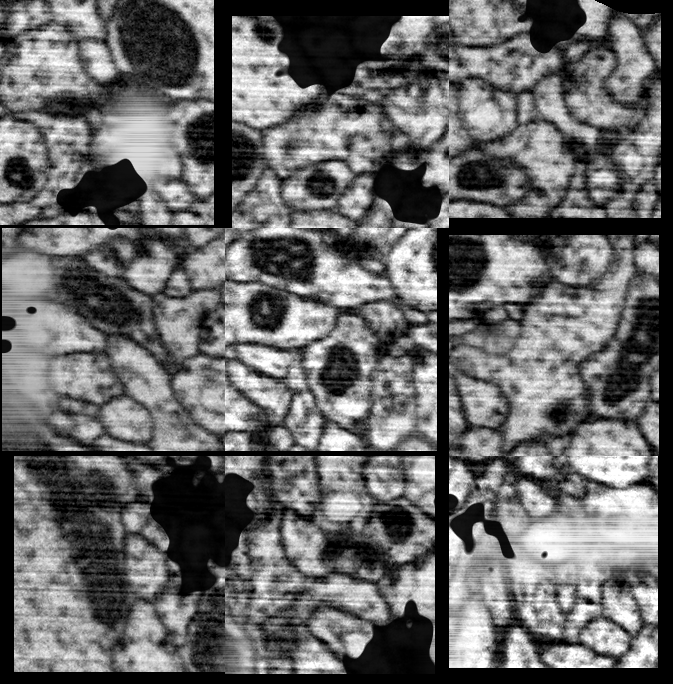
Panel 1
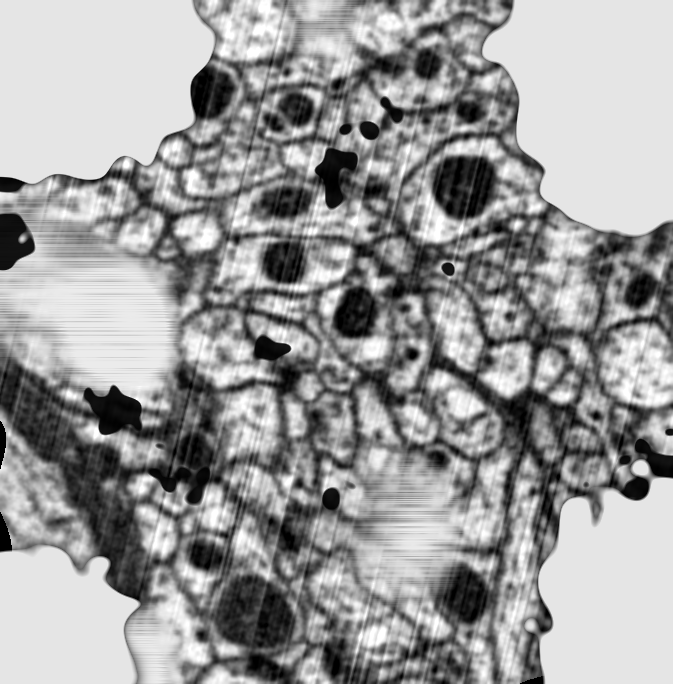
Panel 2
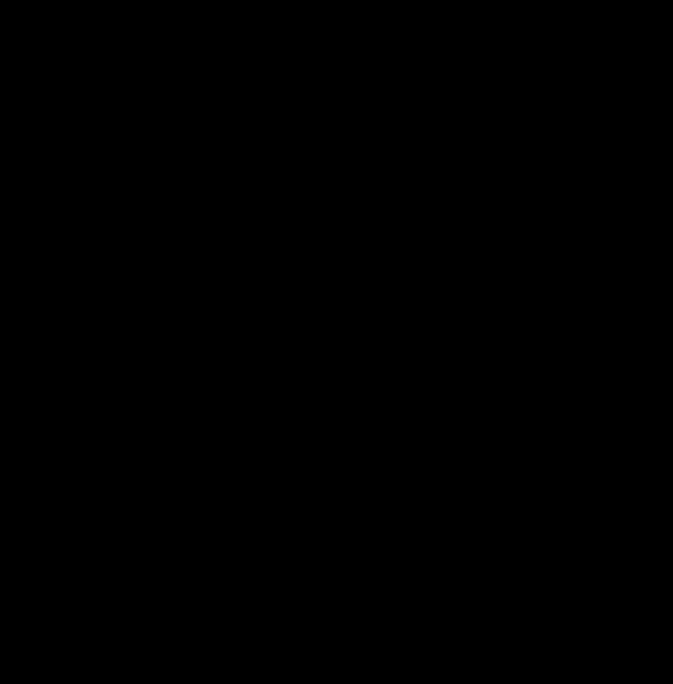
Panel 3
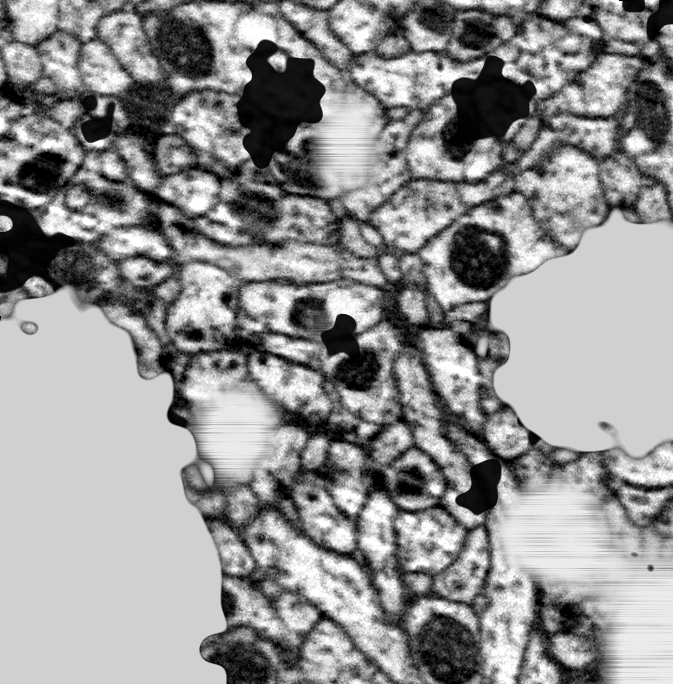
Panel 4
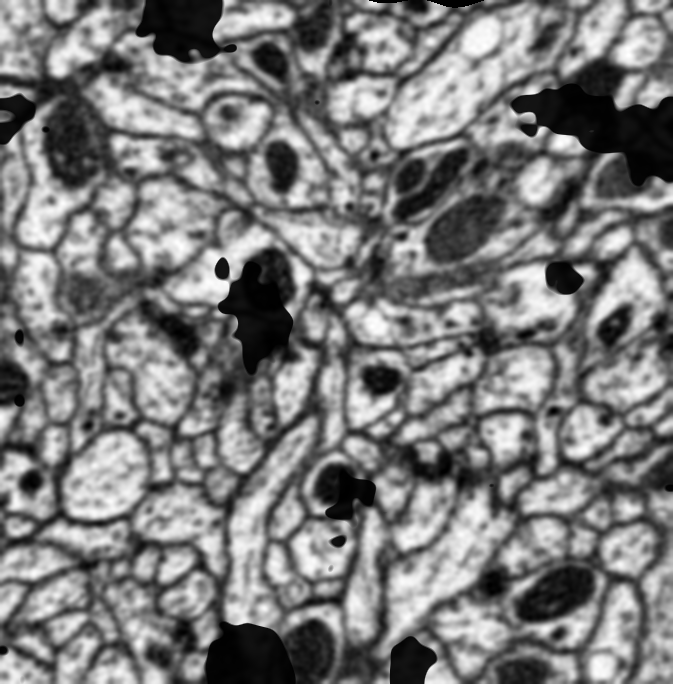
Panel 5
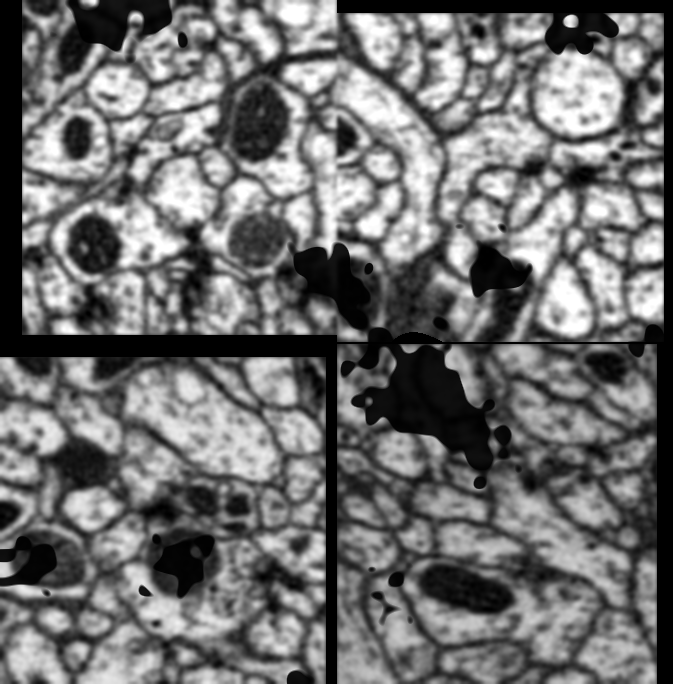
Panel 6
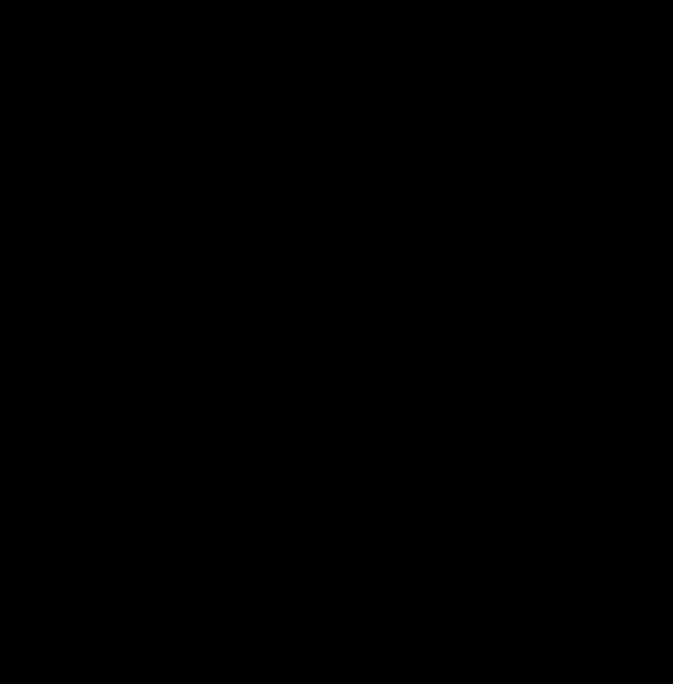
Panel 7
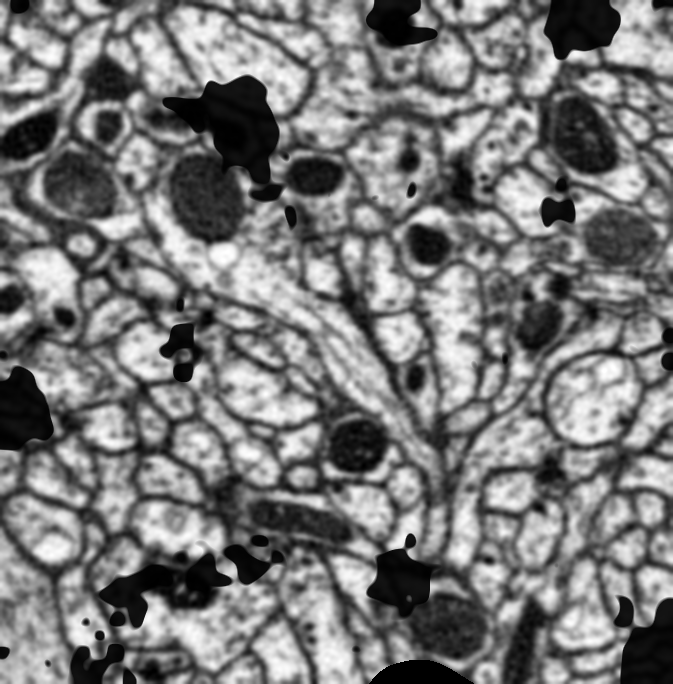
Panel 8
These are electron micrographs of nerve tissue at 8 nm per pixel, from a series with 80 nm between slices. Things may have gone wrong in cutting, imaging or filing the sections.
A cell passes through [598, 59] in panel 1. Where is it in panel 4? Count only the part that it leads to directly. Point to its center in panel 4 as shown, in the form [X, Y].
[603, 89]

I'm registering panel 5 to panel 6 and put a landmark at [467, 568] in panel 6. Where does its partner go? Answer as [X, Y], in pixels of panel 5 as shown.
[544, 574]

